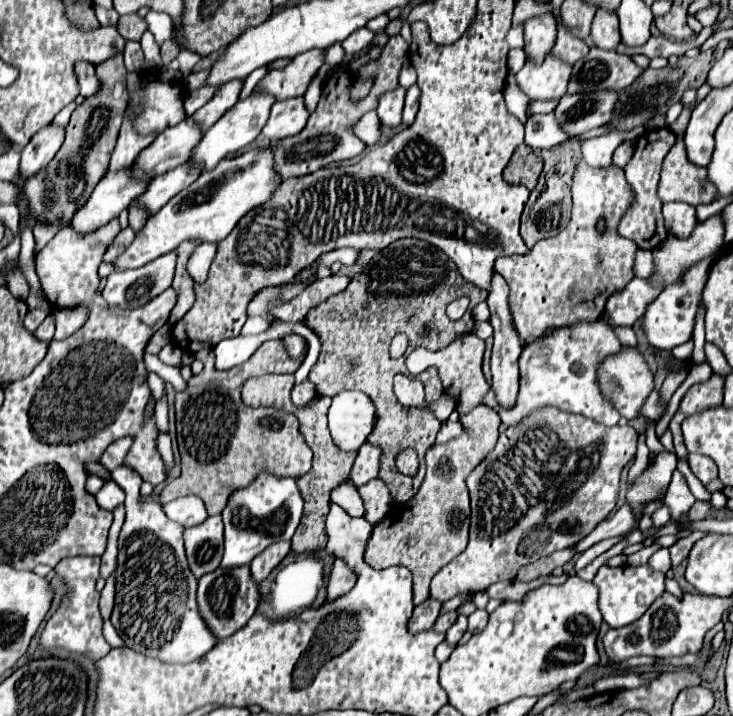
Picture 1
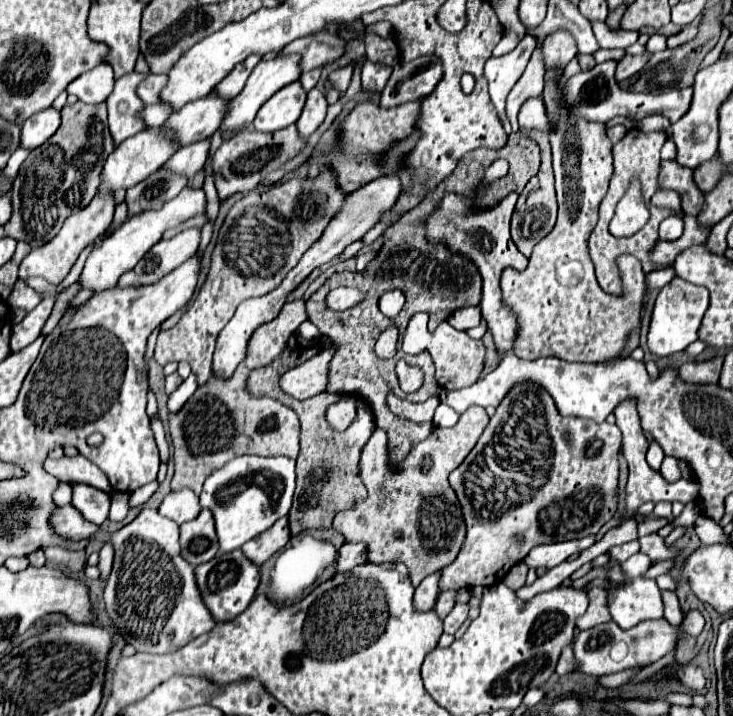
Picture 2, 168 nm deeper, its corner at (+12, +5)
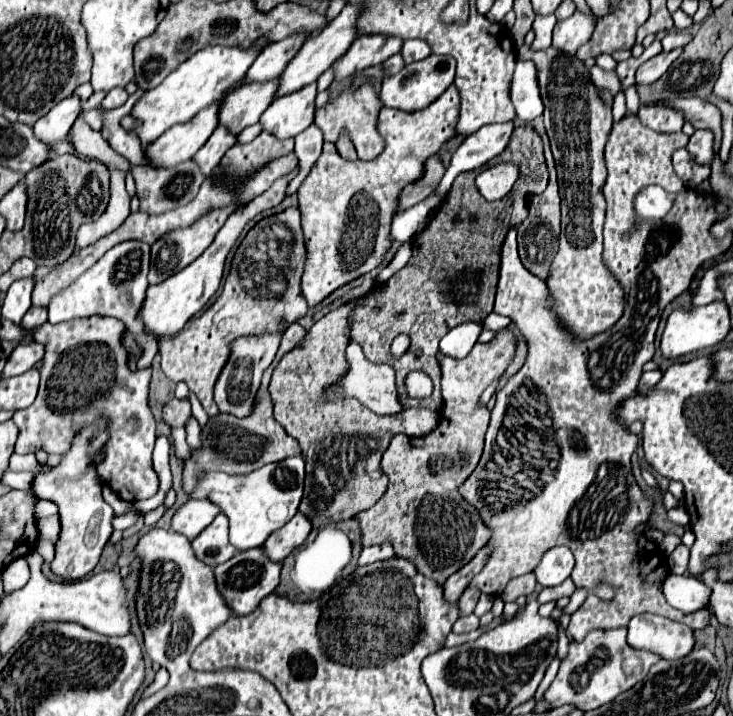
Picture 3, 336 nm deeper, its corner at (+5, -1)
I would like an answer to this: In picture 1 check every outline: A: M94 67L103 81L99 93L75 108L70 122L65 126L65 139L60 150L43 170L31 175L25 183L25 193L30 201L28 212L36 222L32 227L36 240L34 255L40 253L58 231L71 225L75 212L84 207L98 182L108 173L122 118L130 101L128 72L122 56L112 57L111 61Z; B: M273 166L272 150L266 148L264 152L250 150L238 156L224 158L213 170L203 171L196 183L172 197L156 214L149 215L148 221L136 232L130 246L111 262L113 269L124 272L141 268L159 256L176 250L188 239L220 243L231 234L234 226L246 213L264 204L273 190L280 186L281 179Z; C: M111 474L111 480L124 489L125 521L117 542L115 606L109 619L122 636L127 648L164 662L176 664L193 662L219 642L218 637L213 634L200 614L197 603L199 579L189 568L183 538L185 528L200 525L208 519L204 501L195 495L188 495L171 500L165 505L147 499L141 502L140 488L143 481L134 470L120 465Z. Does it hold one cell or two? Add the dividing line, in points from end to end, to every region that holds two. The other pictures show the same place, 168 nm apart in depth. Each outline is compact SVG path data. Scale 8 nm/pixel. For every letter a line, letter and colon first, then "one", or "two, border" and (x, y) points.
A: two, border (36, 223), (56, 223), (61, 228)
B: one
C: two, border (163, 505), (163, 513), (169, 519), (185, 527)

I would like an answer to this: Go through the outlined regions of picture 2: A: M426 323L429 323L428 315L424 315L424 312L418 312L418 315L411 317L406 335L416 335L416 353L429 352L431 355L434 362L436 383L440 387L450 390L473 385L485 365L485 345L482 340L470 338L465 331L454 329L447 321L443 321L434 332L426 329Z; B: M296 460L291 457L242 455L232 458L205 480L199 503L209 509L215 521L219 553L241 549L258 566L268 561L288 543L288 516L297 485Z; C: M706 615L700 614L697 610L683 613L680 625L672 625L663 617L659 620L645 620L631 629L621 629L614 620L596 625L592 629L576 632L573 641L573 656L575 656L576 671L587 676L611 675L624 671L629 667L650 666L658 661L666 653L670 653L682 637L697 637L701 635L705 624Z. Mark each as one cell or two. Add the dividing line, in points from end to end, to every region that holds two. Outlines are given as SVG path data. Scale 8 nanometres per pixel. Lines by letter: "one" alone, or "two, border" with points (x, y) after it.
A: one
B: two, border (287, 516), (281, 517), (266, 531), (253, 536), (241, 548)
C: one

